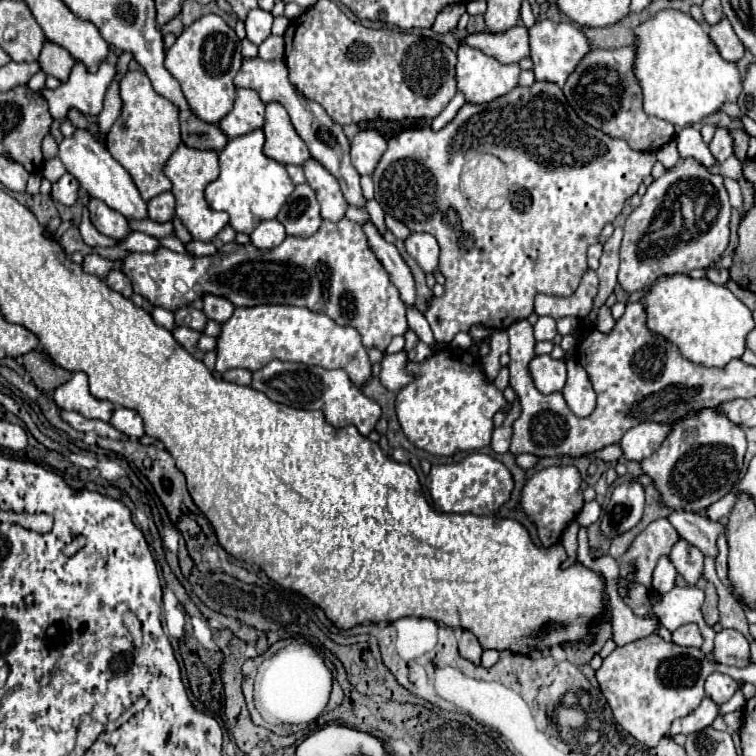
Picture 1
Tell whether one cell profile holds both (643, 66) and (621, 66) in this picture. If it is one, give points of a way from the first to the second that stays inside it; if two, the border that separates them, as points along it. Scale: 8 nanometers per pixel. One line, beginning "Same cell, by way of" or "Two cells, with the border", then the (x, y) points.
Two cells, with the border (633, 45), (635, 57), (632, 73), (643, 93), (644, 111), (648, 115), (656, 116), (668, 123), (672, 123), (677, 129)

